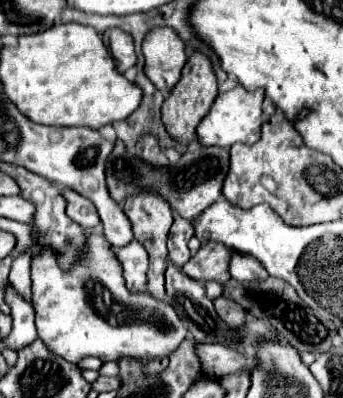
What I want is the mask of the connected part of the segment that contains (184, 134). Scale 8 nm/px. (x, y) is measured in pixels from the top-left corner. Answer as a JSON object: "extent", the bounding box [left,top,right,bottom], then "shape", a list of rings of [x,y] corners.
{"extent":[161,48,217,144],"shape":[[[187,48],[187,52],[189,52],[189,62],[183,68],[183,76],[181,76],[179,84],[171,90],[171,94],[167,96],[167,100],[163,102],[163,108],[161,108],[161,120],[165,124],[167,134],[181,144],[191,144],[193,140],[197,140],[195,128],[205,118],[213,100],[217,98],[217,78],[211,70],[207,56],[203,56],[201,52],[195,52],[193,48]]]}

